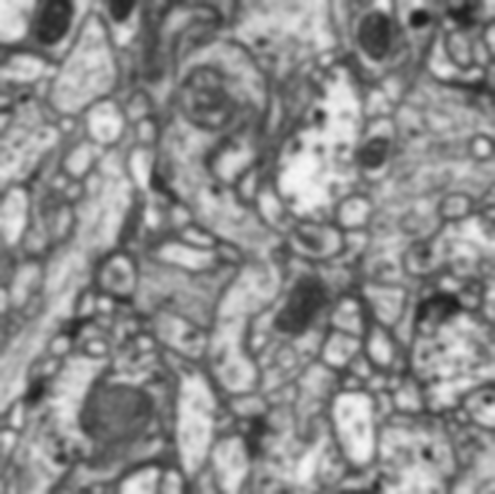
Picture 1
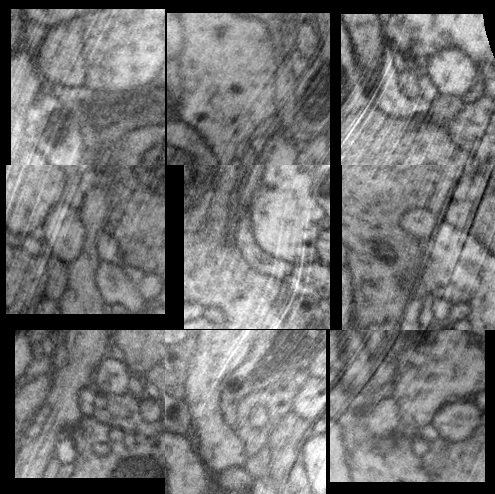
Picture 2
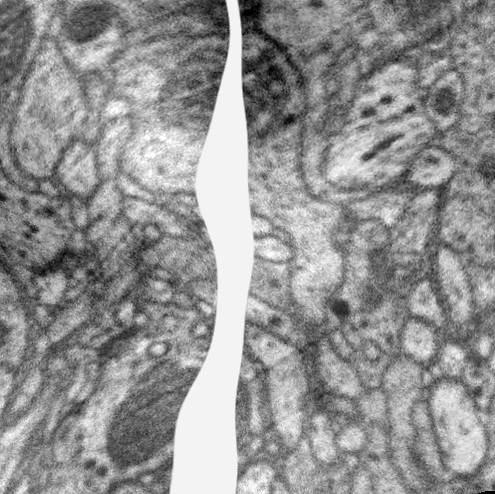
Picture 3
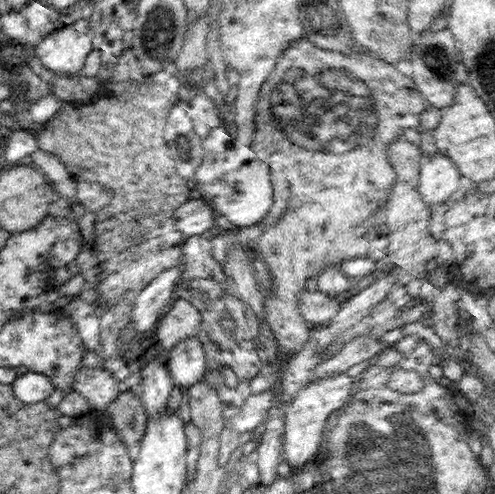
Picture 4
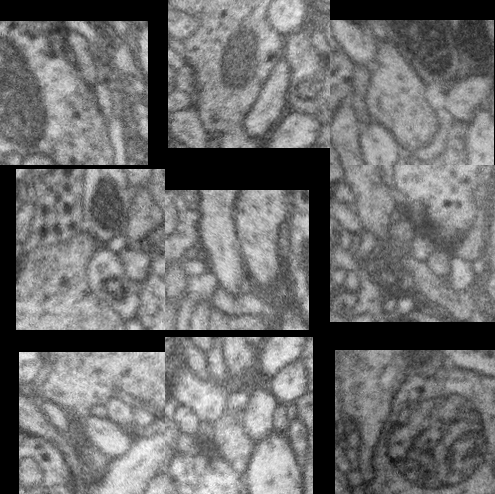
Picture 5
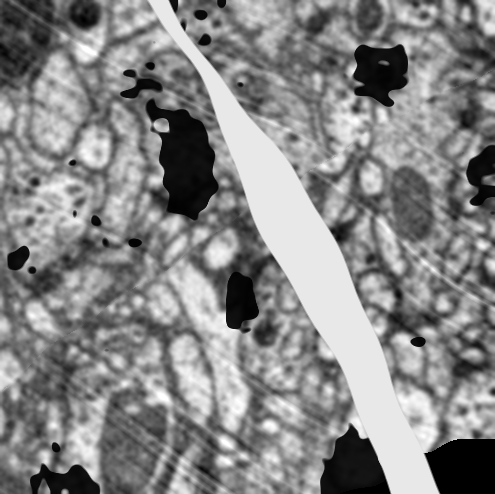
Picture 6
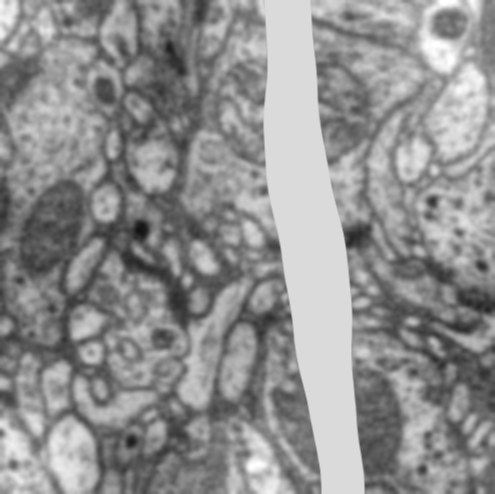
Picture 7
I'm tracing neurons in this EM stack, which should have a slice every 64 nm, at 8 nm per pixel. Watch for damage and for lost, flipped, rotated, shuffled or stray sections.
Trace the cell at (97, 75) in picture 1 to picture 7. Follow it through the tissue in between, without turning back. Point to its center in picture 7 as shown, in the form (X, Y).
(458, 114)

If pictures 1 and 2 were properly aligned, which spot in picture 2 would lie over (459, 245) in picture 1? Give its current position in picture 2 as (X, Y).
(439, 262)

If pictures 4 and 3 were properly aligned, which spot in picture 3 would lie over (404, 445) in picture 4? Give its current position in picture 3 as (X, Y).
(151, 387)

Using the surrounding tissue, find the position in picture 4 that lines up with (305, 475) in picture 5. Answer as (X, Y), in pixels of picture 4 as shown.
(192, 477)

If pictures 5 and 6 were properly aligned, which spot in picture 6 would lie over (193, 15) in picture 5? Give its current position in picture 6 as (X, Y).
(439, 143)

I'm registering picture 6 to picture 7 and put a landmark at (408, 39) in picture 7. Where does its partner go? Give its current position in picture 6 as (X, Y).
(115, 25)

